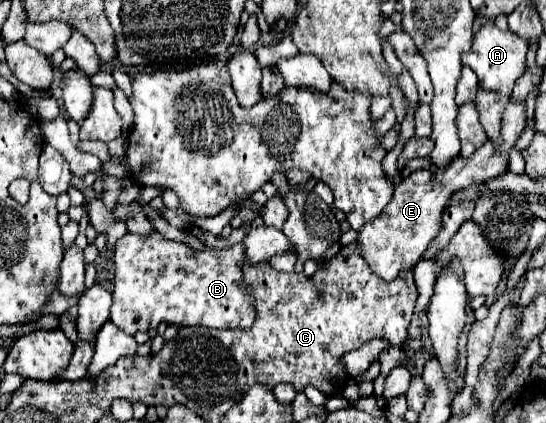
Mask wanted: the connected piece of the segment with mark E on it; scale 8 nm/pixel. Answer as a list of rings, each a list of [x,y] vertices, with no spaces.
[[[509,100],[503,122],[501,122],[501,142],[499,146],[487,140],[477,152],[473,152],[469,158],[457,158],[449,168],[429,168],[429,170],[417,170],[409,178],[401,180],[395,186],[393,200],[385,206],[385,210],[373,218],[369,224],[365,224],[357,236],[355,242],[359,242],[359,252],[363,260],[369,264],[369,268],[375,268],[375,274],[383,280],[395,280],[401,270],[411,270],[413,264],[417,264],[433,240],[437,236],[437,228],[441,228],[441,214],[445,210],[447,200],[453,192],[469,188],[471,184],[497,178],[503,172],[509,170],[509,152],[519,140],[521,132],[525,130],[527,114],[525,114],[525,102]]]

